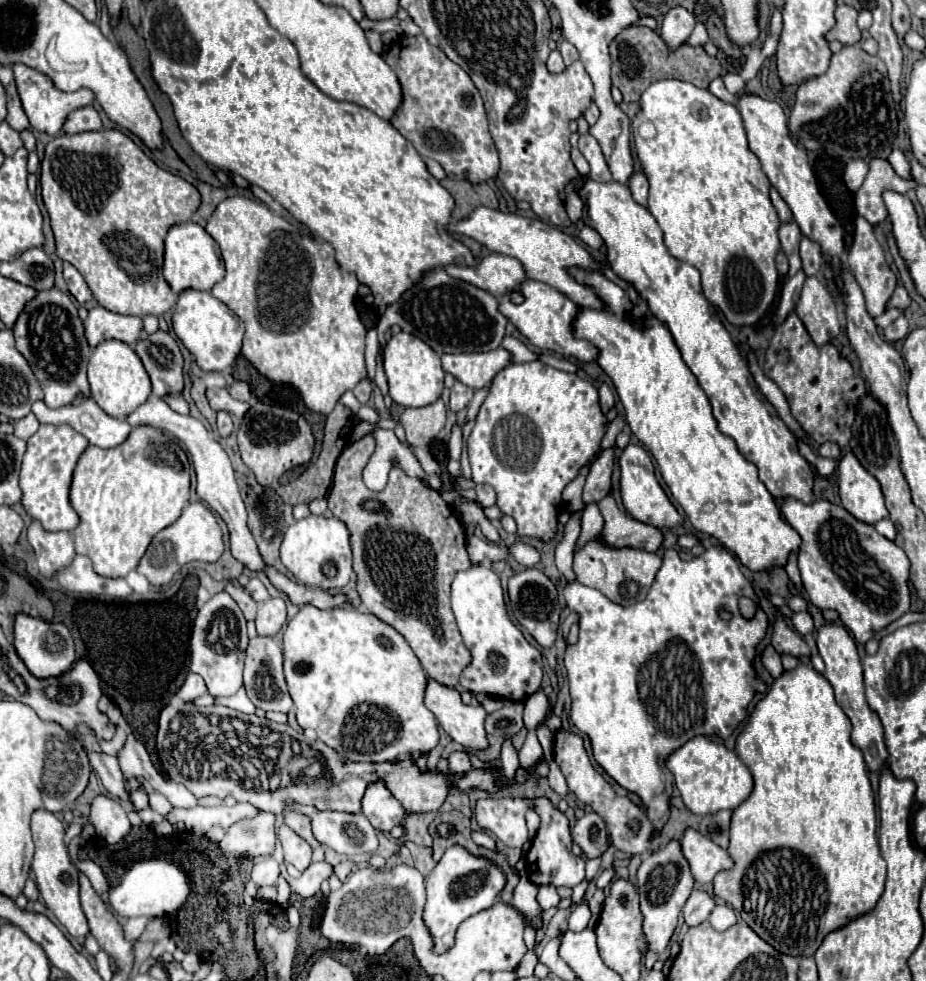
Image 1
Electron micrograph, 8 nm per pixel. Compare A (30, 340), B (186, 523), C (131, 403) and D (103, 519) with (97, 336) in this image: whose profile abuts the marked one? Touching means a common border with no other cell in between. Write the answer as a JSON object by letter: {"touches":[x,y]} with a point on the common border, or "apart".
{"A":{"touches":[86,336]},"B":"apart","C":{"touches":[115,339]},"D":"apart"}

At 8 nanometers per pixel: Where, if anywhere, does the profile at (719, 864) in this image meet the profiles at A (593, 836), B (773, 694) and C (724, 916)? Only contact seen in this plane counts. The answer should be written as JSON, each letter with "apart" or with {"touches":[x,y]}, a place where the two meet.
{"A":"apart","B":{"touches":[724,869]},"C":"apart"}

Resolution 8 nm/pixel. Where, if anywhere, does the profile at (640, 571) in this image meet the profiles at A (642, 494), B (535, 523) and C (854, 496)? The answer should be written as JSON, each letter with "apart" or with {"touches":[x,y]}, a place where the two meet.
{"A":"apart","B":"apart","C":"apart"}

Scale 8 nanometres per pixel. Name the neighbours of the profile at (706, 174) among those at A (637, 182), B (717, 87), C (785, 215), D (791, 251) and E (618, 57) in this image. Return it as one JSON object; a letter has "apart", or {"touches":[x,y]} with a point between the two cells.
{"A":{"touches":[646,179]},"B":{"touches":[720,98]},"C":{"touches":[774,205]},"D":{"touches":[778,236]},"E":{"touches":[671,78]}}

